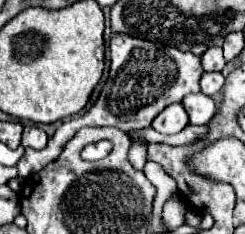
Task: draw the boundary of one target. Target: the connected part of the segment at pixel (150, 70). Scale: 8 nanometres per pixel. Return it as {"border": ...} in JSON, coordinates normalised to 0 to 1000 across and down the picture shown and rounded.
{"border":[[[461,145],[453,162],[453,308],[429,350],[388,453],[339,496],[265,513],[216,590],[200,590],[176,641],[110,632],[94,675],[69,701],[78,761],[118,761],[159,735],[176,709],[216,692],[233,658],[257,641],[265,607],[298,590],[298,573],[339,538],[469,538],[502,564],[543,564],[600,547],[624,504],[665,470],[665,453],[739,436],[747,410],[780,393],[812,393],[812,333],[829,316],[820,248],[780,222],[739,222],[706,197],[649,197],[641,179],[600,179],[576,162],[543,162],[518,145]]]}

